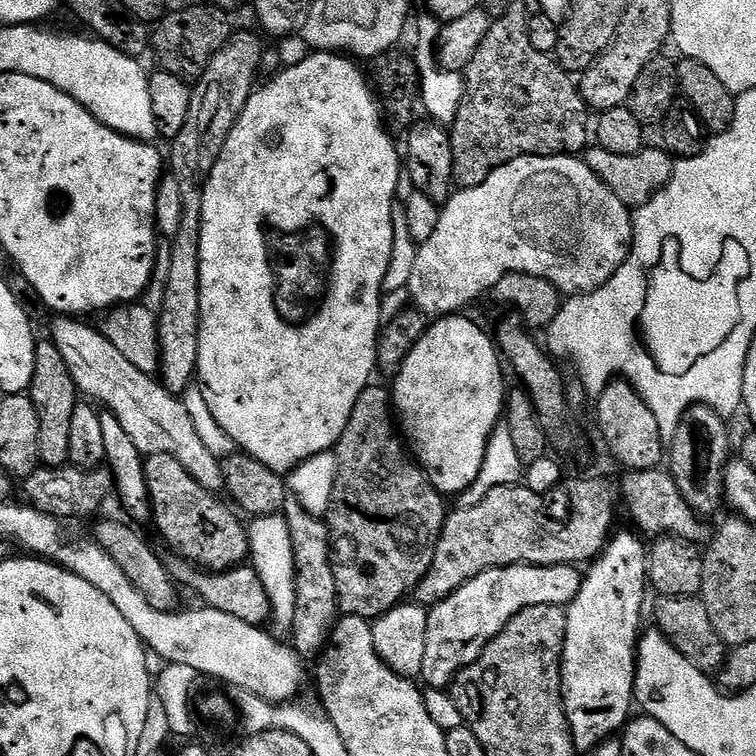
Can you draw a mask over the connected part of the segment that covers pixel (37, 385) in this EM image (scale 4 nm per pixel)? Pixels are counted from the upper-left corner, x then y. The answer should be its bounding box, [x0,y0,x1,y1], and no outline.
[30,338,78,468]

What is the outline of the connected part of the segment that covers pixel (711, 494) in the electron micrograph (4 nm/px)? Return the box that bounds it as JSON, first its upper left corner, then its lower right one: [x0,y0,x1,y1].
[670,404,734,518]

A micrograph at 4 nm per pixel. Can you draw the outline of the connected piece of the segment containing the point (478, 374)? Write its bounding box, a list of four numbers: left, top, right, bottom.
[390,314,506,498]

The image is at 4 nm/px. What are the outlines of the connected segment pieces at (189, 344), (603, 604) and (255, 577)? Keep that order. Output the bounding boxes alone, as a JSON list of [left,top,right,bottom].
[[158,31,266,394],[560,531,649,754],[163,554,272,626]]

